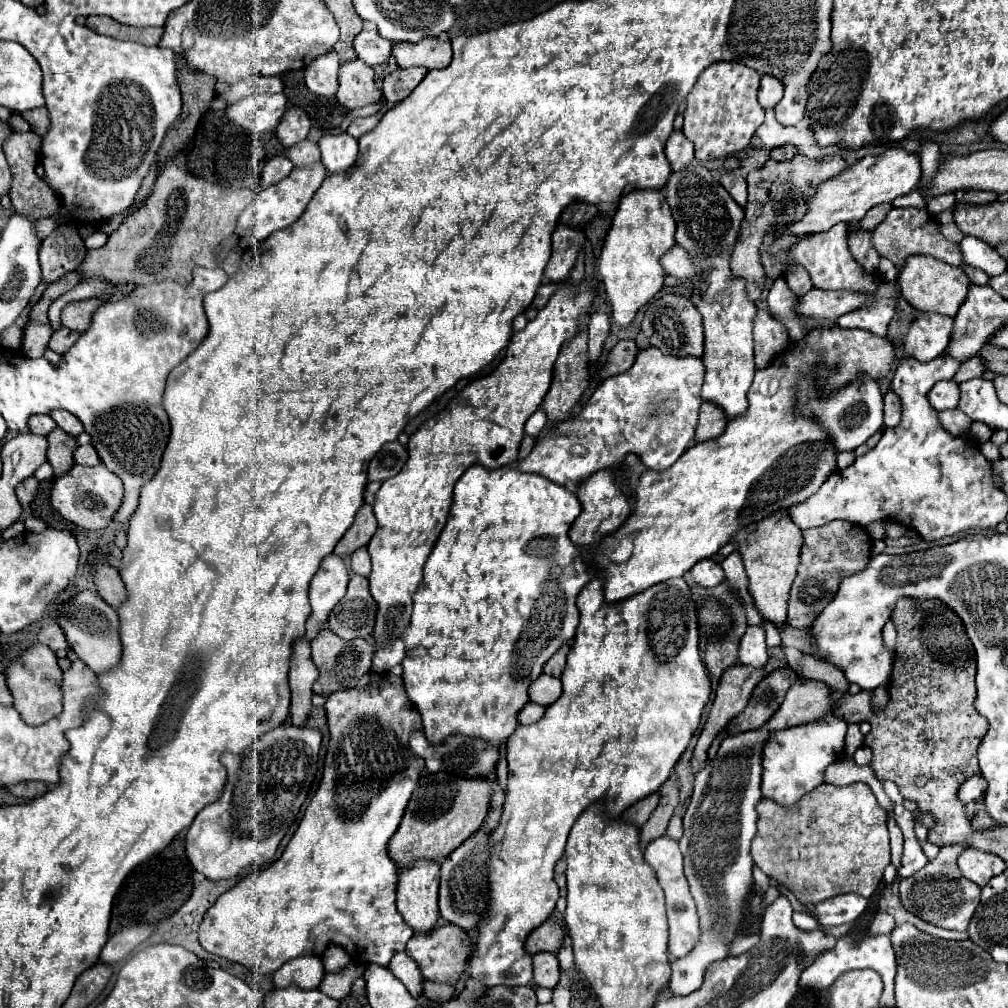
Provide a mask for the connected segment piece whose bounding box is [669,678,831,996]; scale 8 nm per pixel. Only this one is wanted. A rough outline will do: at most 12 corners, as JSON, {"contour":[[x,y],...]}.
{"contour":[[799,678],[779,710],[727,736],[695,776],[679,850],[699,942],[671,996],[729,956],[753,894],[763,744],[819,720],[829,688]]}

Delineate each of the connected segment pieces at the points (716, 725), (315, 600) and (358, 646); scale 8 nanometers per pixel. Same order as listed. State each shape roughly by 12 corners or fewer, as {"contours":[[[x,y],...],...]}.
{"contours":[[[735,664],[719,680],[691,758],[697,774],[715,736],[749,702],[763,670]],[[343,558],[321,562],[309,586],[311,620],[321,626],[345,596]],[[329,628],[311,640],[313,692],[353,688],[371,672],[373,644]]]}

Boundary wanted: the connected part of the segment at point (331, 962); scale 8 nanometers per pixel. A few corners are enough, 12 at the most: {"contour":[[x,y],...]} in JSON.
{"contour":[[339,946],[323,954],[327,972],[339,972],[349,964],[349,956]]}

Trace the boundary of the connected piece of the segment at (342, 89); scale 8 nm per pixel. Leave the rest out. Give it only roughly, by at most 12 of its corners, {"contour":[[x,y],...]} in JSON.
{"contour":[[361,60],[339,68],[337,100],[347,110],[383,100]]}

